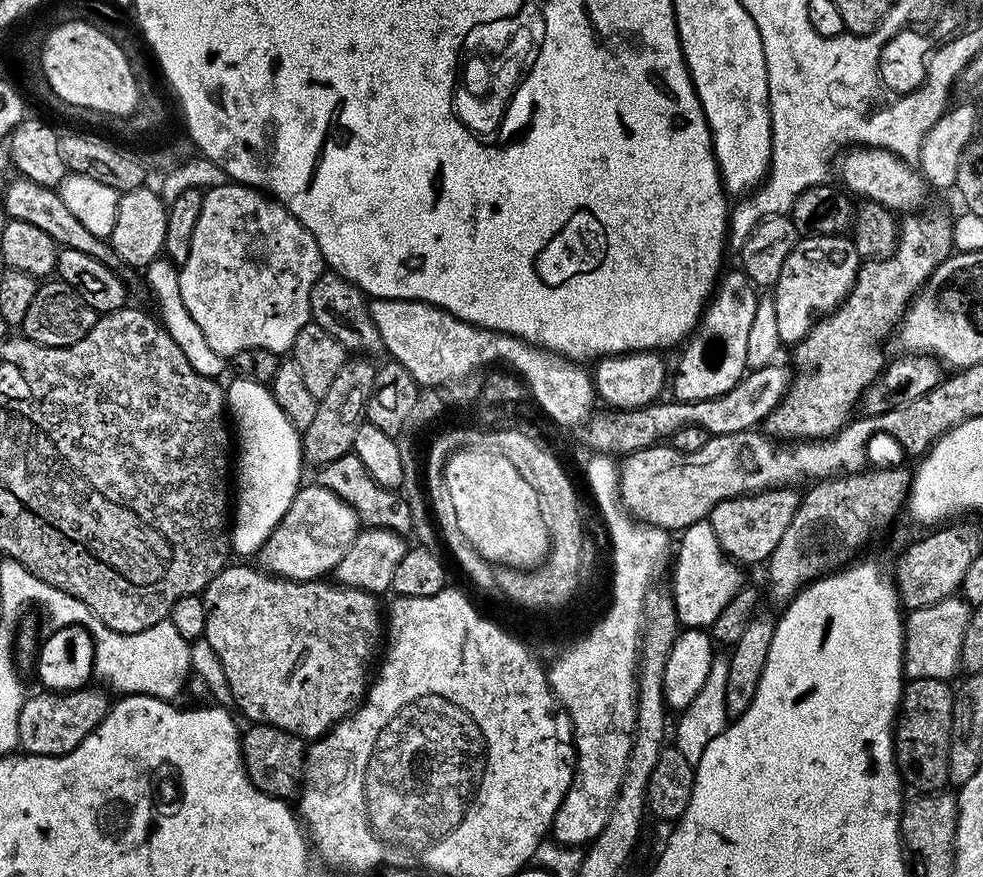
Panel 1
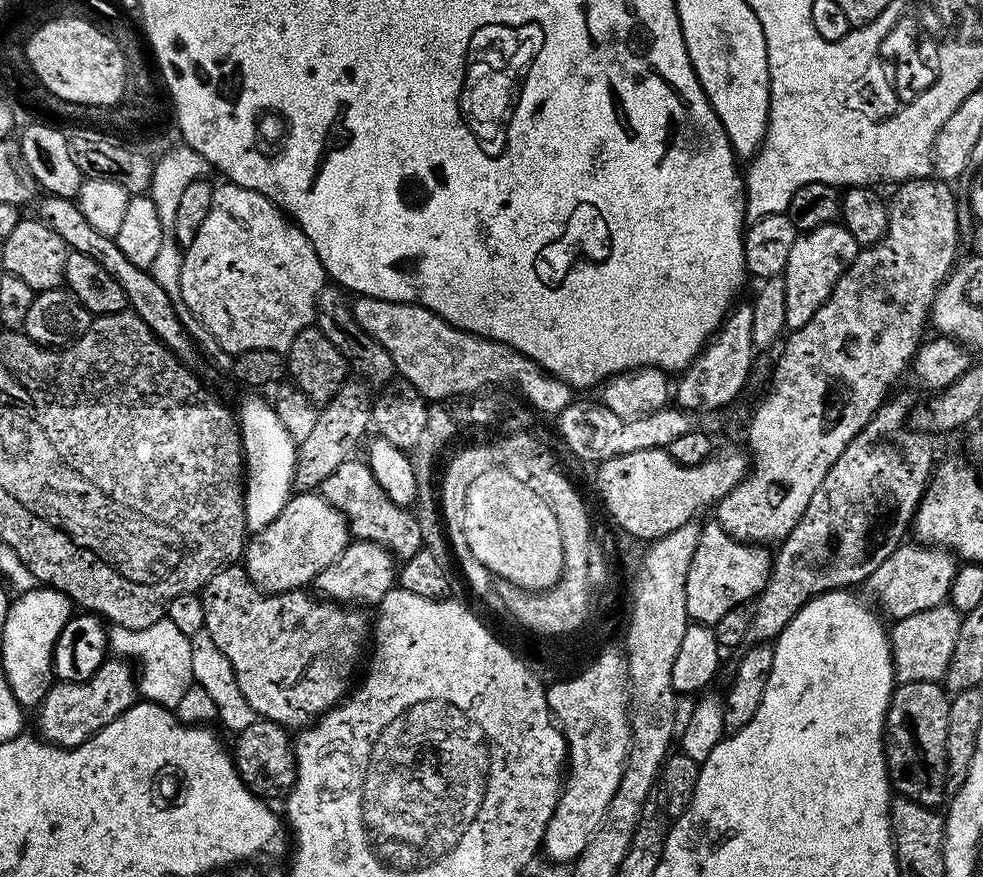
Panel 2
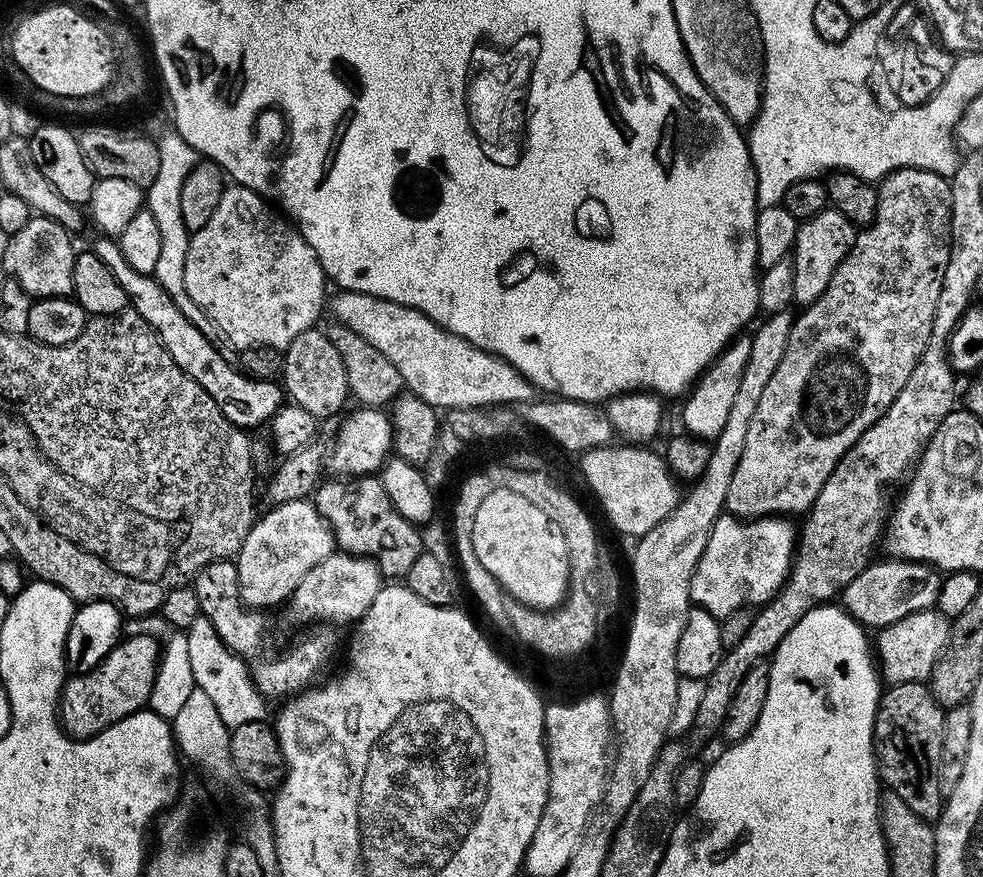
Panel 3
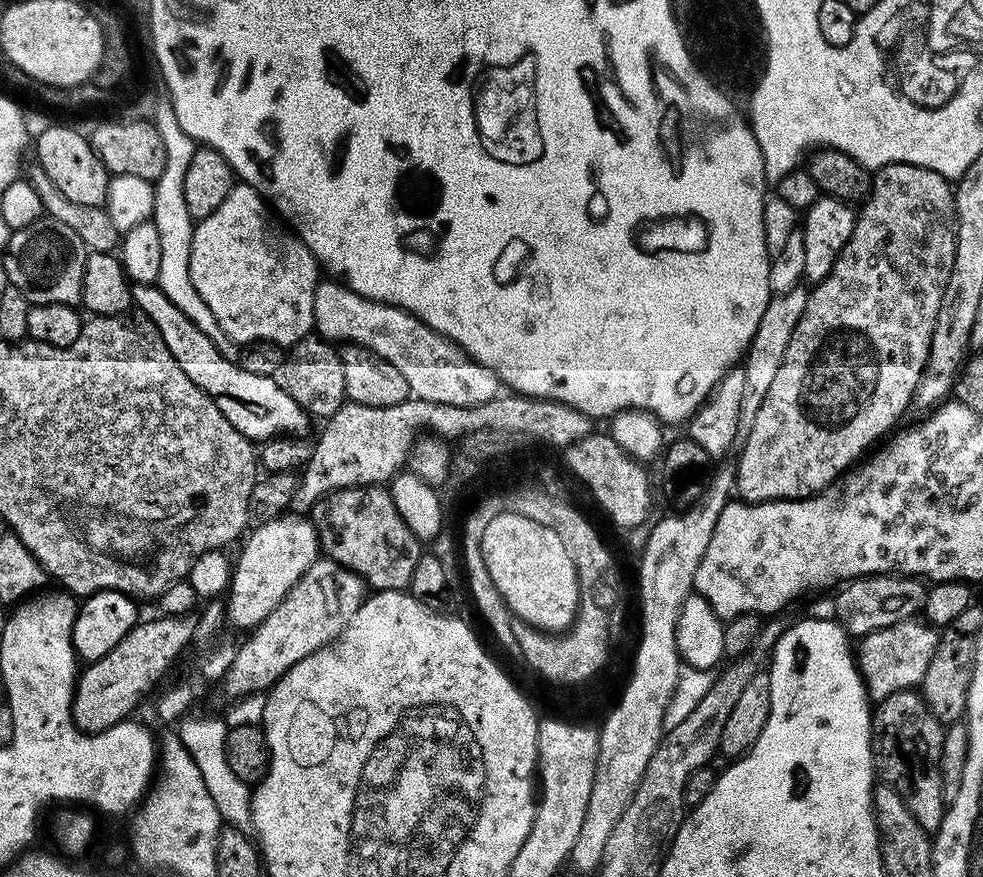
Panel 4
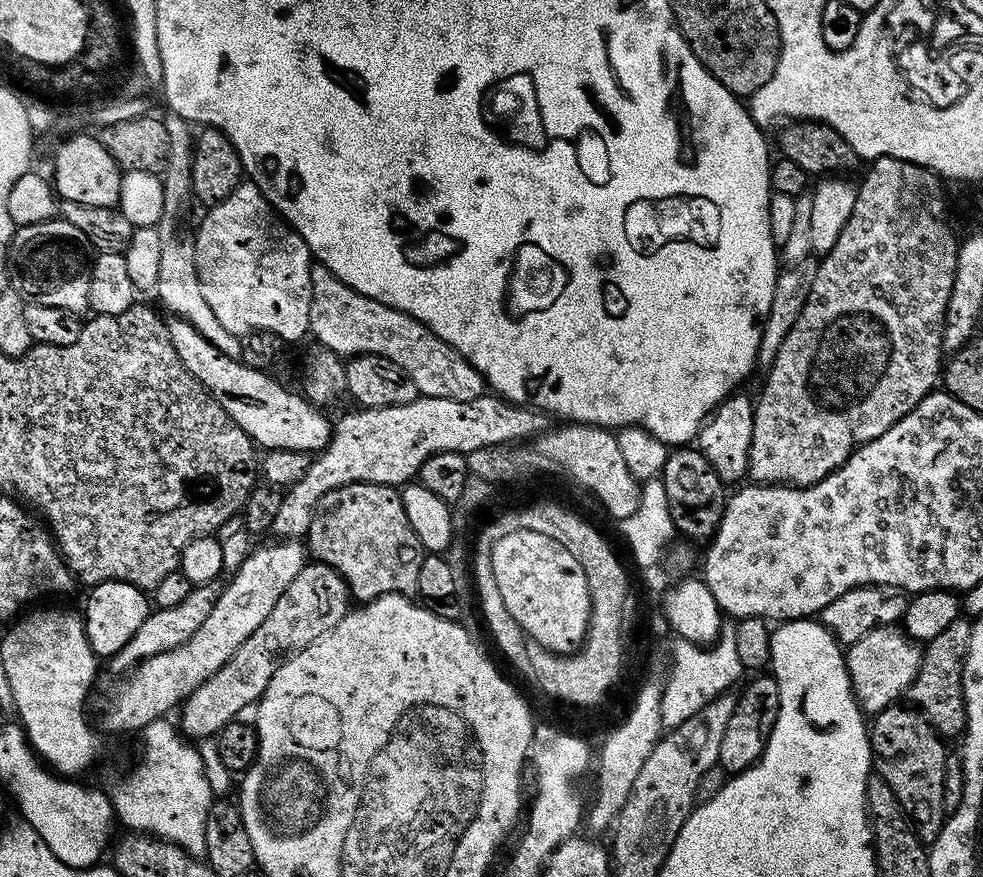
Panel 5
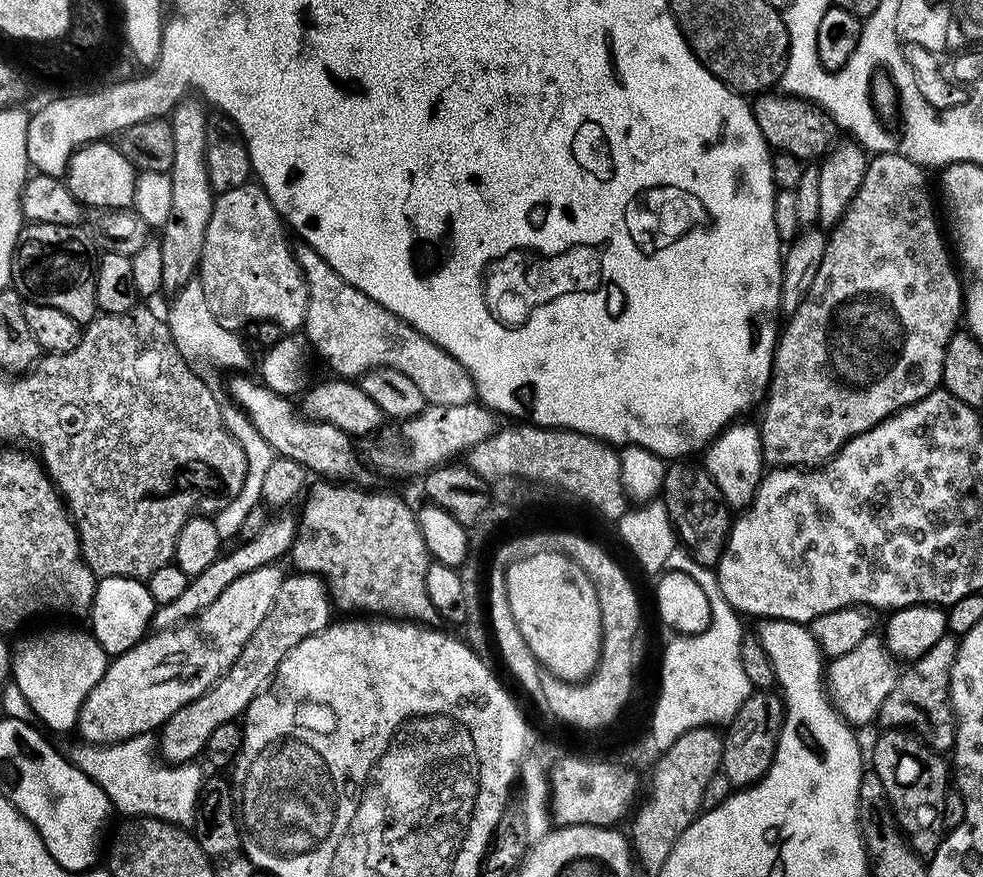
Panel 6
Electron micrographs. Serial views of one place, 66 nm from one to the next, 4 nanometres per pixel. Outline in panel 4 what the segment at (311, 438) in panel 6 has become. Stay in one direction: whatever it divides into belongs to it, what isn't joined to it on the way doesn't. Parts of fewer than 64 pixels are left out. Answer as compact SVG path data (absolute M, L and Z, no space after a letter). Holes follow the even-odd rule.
M132 284L132 303L155 326L158 334L162 334L166 350L174 354L174 362L182 366L186 378L212 399L214 406L226 414L226 422L230 422L230 426L246 439L263 442L274 436L300 436L307 430L308 413L290 398L290 394L286 394L276 376L250 374L250 370L242 370L237 361L226 358L156 284Z

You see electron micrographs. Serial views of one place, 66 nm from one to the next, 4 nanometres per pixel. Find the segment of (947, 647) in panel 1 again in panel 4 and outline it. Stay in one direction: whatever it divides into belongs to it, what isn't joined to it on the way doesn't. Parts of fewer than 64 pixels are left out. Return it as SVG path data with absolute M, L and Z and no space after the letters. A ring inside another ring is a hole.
M920 618L894 622L894 626L859 637L854 655L864 678L864 687L868 689L869 701L879 702L890 698L890 694L907 692L923 685L926 666L930 666L930 658L934 658L939 641L940 632Z

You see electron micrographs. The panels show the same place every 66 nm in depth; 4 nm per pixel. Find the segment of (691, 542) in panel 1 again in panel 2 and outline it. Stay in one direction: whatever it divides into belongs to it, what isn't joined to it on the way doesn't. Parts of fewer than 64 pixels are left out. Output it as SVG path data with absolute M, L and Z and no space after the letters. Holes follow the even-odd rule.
M715 522L706 523L701 527L698 538L698 548L690 558L690 568L686 570L686 610L689 621L714 626L722 614L734 610L734 606L755 601L760 591L766 586L768 575L772 569L773 553L767 547L758 544L745 544L742 540L735 540L722 526Z

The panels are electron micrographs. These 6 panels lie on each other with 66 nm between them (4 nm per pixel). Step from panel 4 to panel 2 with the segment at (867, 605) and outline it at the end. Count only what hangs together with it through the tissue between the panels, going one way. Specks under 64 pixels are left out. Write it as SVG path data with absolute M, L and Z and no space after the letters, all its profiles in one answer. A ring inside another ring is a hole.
M919 542L908 543L901 543L866 581L866 589L876 599L875 607L892 622L910 618L910 614L918 614L918 610L930 610L945 603L956 577L958 560L947 548Z

